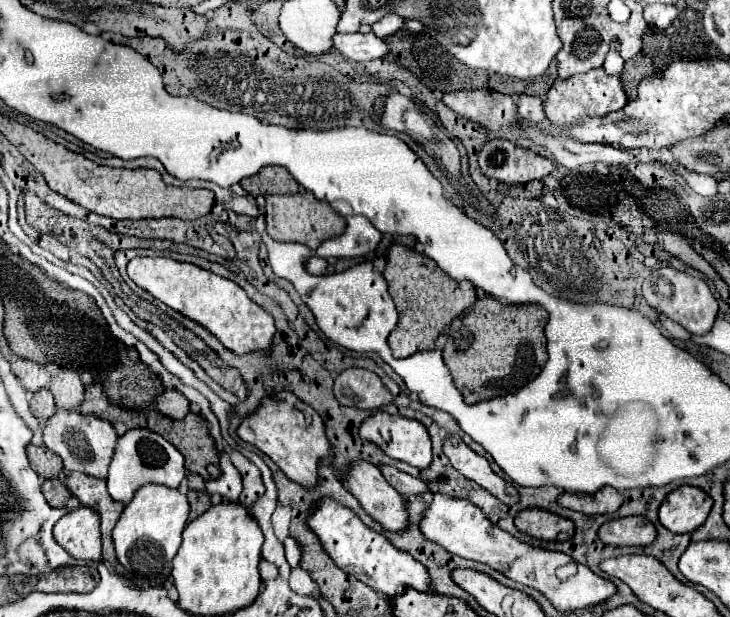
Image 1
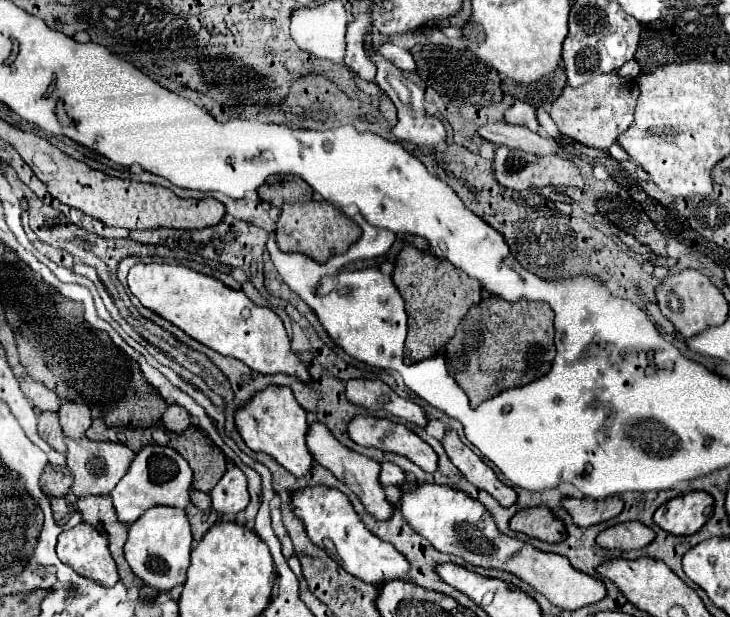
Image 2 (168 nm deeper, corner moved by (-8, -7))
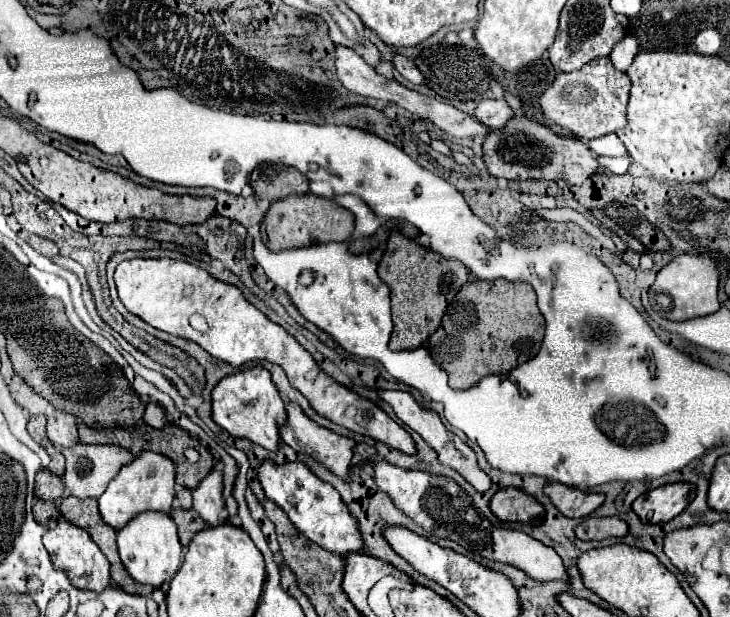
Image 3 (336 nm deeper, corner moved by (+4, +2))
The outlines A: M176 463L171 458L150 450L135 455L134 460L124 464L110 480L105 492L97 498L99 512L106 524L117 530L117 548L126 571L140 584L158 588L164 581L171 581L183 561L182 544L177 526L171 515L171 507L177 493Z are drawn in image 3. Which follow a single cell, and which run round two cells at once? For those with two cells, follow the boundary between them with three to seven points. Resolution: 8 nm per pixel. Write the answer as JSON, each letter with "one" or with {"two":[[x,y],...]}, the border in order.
{"A":{"two":[[170,513],[160,510],[140,511],[117,531]]}}

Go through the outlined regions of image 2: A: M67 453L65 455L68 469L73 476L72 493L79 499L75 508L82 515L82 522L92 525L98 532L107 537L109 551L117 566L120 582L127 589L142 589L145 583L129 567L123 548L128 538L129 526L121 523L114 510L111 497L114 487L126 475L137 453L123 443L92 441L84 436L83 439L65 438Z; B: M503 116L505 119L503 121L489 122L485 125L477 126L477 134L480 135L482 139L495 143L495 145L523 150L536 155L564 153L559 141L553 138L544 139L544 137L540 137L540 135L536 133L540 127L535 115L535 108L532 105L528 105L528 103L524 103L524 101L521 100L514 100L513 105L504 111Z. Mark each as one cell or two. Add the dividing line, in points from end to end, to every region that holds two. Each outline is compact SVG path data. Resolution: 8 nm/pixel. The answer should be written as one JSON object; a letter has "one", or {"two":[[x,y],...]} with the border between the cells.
{"A":{"two":[[108,496],[106,494],[90,494],[78,497]]},"B":{"two":[[505,121],[526,126],[535,132]]}}

